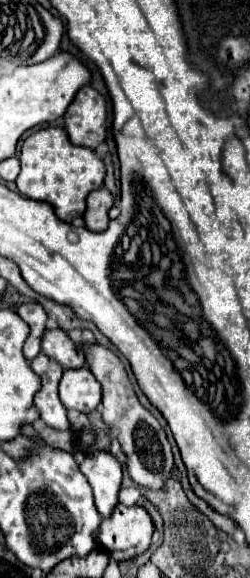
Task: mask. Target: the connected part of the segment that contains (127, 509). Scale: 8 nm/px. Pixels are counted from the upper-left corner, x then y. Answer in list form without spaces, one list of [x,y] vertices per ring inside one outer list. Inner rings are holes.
[[[117,504],[111,518],[101,522],[97,540],[105,550],[109,550],[111,558],[121,562],[143,554],[151,544],[153,532],[153,520],[143,506]]]

